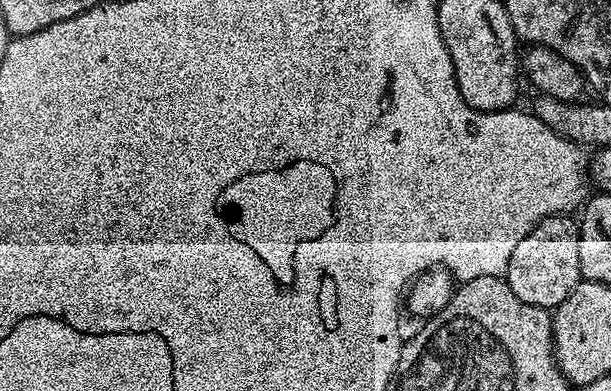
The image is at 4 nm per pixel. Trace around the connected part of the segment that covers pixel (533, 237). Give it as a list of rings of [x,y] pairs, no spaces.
[[[569,214],[549,216],[539,222],[535,230],[515,246],[511,262],[507,262],[503,279],[511,286],[511,294],[515,294],[515,298],[523,298],[523,302],[531,306],[556,310],[583,279],[579,266],[580,233],[578,221]]]

